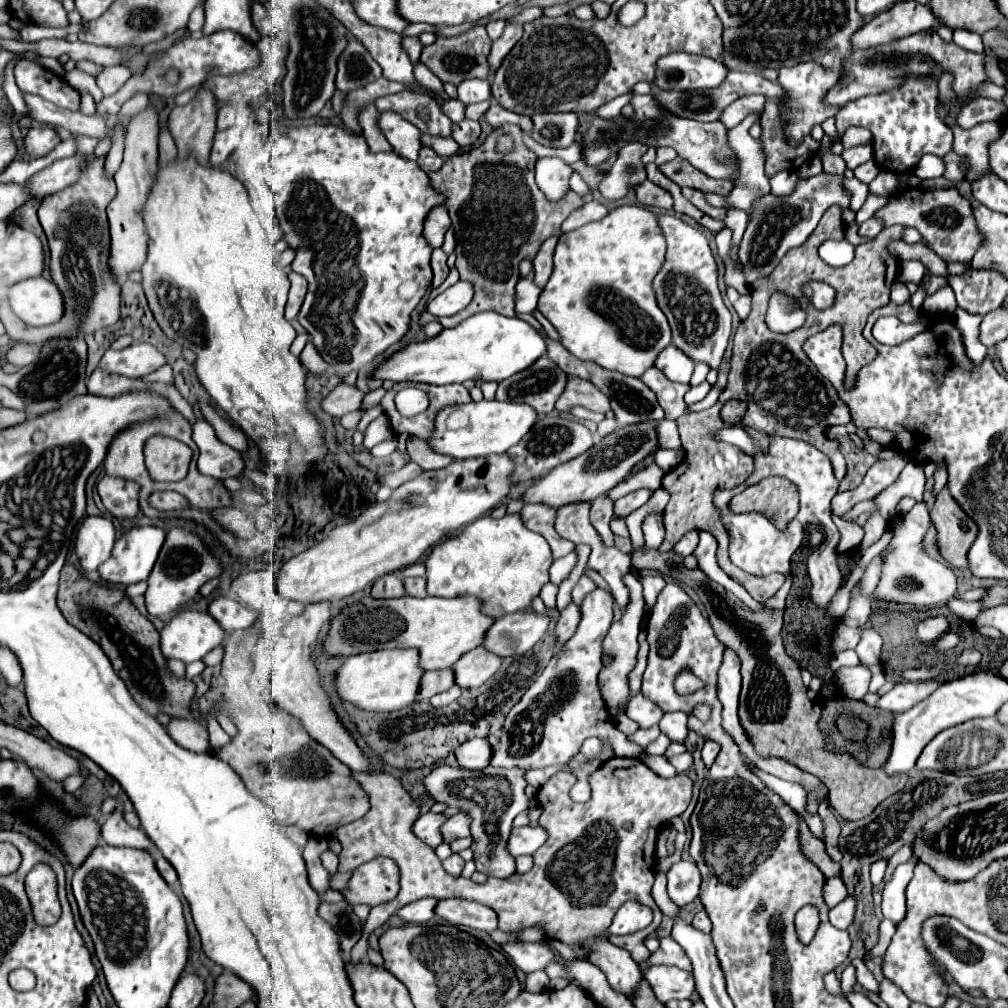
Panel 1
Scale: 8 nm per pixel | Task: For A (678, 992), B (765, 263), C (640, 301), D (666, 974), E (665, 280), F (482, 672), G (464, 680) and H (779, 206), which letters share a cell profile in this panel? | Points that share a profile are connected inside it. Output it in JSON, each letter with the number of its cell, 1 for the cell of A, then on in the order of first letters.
{"A":1,"B":2,"C":3,"D":1,"E":4,"F":5,"G":5,"H":2}

